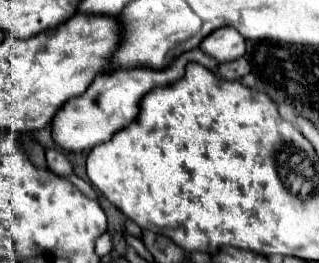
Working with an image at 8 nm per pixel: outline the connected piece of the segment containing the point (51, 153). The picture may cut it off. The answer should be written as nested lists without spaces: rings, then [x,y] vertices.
[[[50,148],[50,150],[46,150],[46,160],[48,160],[48,168],[50,168],[54,174],[60,174],[60,176],[72,174],[72,166],[70,166],[68,158],[66,158],[62,152]]]

